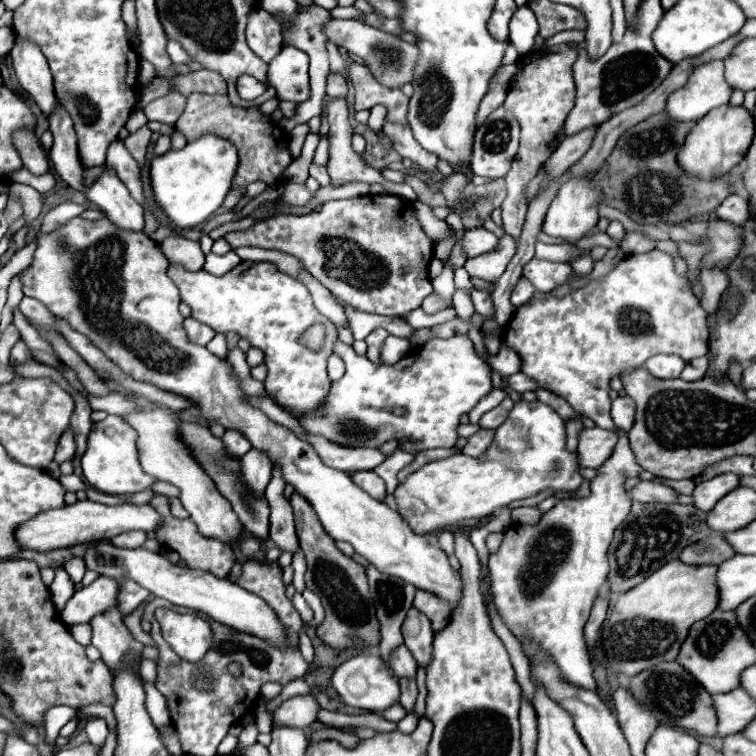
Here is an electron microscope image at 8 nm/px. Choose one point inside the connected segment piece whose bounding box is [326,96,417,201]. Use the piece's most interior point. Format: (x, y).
(345, 165)

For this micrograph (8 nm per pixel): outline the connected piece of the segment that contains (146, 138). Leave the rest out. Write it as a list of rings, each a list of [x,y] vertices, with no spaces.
[[[142,126],[138,132],[130,134],[130,136],[124,140],[128,152],[130,152],[138,162],[140,162],[140,166],[144,164],[146,148],[148,148],[148,144],[150,144],[150,134],[152,134],[152,130],[150,130],[148,126]]]

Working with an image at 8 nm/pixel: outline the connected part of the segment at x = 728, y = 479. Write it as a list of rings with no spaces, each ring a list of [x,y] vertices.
[[[718,474],[708,482],[702,482],[694,488],[692,496],[694,496],[694,506],[708,512],[716,506],[716,502],[720,498],[724,498],[728,492],[732,492],[734,488],[740,486],[740,476],[736,474]]]

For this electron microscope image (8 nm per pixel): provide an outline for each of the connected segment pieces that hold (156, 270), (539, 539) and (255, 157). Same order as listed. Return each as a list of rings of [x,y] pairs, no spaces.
[[[72,218],[62,228],[38,236],[38,248],[34,252],[32,266],[22,276],[22,290],[26,296],[40,300],[52,314],[64,316],[76,332],[90,338],[92,344],[96,344],[114,364],[118,364],[128,376],[144,382],[152,382],[162,390],[176,392],[180,396],[186,396],[194,400],[200,408],[204,422],[220,422],[224,428],[234,428],[242,432],[254,448],[260,448],[268,454],[268,458],[282,468],[284,480],[294,486],[296,492],[300,492],[316,510],[324,530],[334,540],[344,540],[352,544],[352,548],[364,556],[372,566],[376,566],[382,574],[396,576],[408,584],[412,584],[416,590],[424,590],[430,594],[436,594],[440,600],[444,600],[450,610],[456,610],[460,598],[462,598],[462,576],[458,570],[452,570],[448,564],[448,556],[440,546],[434,546],[426,540],[426,536],[420,536],[412,532],[412,528],[400,518],[398,512],[388,508],[384,502],[374,500],[368,496],[362,488],[358,488],[352,478],[336,468],[328,468],[322,464],[322,460],[316,456],[314,448],[310,444],[304,444],[300,438],[292,436],[288,428],[280,428],[280,424],[272,424],[268,416],[264,416],[260,410],[252,408],[244,402],[244,392],[238,388],[238,380],[232,376],[230,366],[226,360],[216,358],[210,354],[204,346],[190,344],[186,338],[186,332],[182,328],[182,314],[178,312],[180,296],[176,284],[168,278],[168,260],[160,252],[154,240],[150,240],[144,232],[124,230],[112,224],[108,218],[90,222],[82,218]]]
[[[620,436],[620,444],[616,444],[608,464],[598,470],[600,474],[590,480],[590,496],[586,498],[564,498],[552,510],[542,514],[536,524],[516,524],[504,532],[504,540],[498,552],[488,558],[490,572],[490,590],[494,596],[494,606],[508,626],[508,630],[520,640],[526,658],[534,660],[538,652],[550,656],[550,660],[560,670],[560,676],[578,688],[586,688],[596,692],[596,680],[592,676],[594,668],[590,664],[590,654],[584,640],[584,626],[592,608],[592,602],[606,582],[608,576],[608,544],[612,540],[612,532],[616,524],[624,520],[630,512],[630,496],[624,490],[624,480],[630,476],[638,476],[642,468],[636,464],[628,436]]]
[[[188,96],[186,108],[176,122],[176,130],[186,136],[186,140],[196,140],[204,134],[216,134],[230,140],[238,150],[238,168],[232,180],[232,190],[246,188],[252,182],[264,182],[268,186],[284,182],[284,170],[290,166],[292,156],[288,150],[288,134],[274,122],[262,122],[258,118],[258,108],[236,108],[228,104],[226,96]]]

